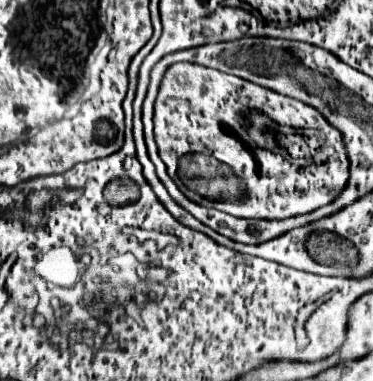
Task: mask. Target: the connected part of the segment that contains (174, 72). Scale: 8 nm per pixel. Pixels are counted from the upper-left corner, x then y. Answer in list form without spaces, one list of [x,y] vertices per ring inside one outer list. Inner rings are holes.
[[[196,64],[170,66],[160,84],[154,128],[156,128],[160,158],[166,164],[170,178],[180,188],[182,188],[182,184],[176,174],[178,158],[188,152],[204,152],[204,154],[216,156],[217,160],[230,166],[240,180],[245,181],[246,192],[250,192],[250,200],[224,200],[224,202],[208,200],[208,198],[204,200],[206,206],[212,206],[216,210],[222,210],[222,212],[238,216],[238,218],[268,220],[274,218],[274,220],[278,220],[278,218],[298,216],[298,214],[316,210],[316,208],[320,208],[320,190],[316,190],[316,186],[312,186],[312,184],[304,184],[308,180],[308,176],[318,176],[318,178],[328,176],[328,182],[324,180],[324,184],[334,184],[336,190],[340,190],[338,186],[342,186],[348,178],[348,160],[342,150],[342,138],[340,138],[338,130],[324,120],[312,106],[306,106],[300,100],[286,98],[278,92],[252,84],[242,78],[222,74],[220,70],[214,70],[214,68],[196,66]],[[254,114],[266,116],[268,120],[272,120],[278,126],[314,132],[316,142],[320,142],[320,138],[322,138],[318,132],[326,132],[326,140],[324,140],[326,158],[312,166],[298,166],[288,160],[285,162],[285,158],[278,152],[272,152],[272,150],[266,150],[260,146],[254,148],[254,144],[250,144],[250,140],[252,140],[250,132],[246,131],[246,126],[240,124],[242,116],[248,120]],[[285,164],[290,164],[290,168],[285,168]],[[268,172],[270,172],[270,176],[266,176]]]

